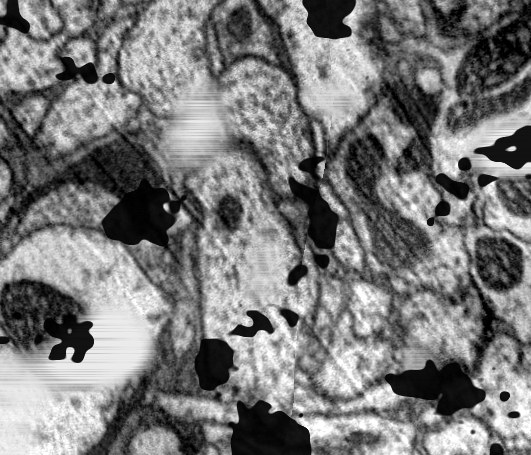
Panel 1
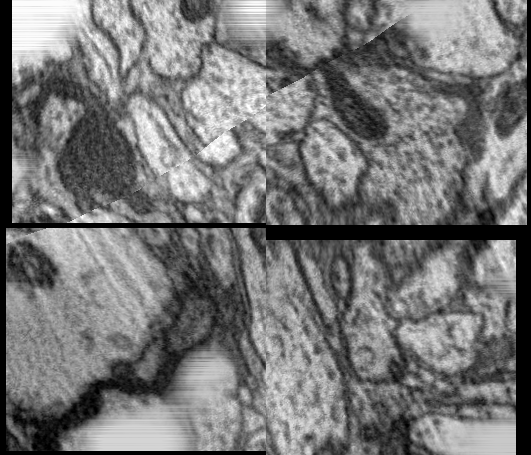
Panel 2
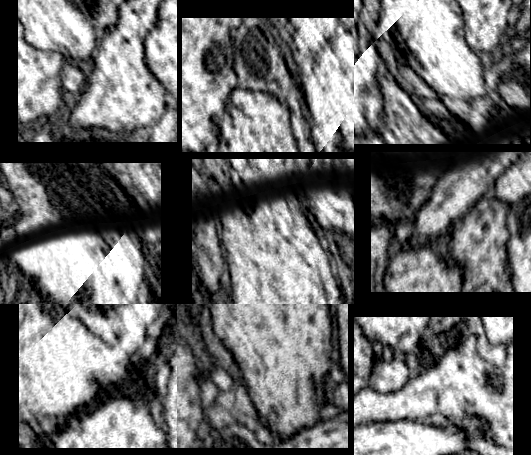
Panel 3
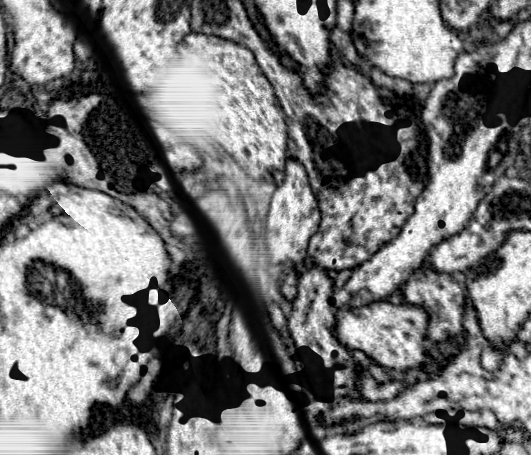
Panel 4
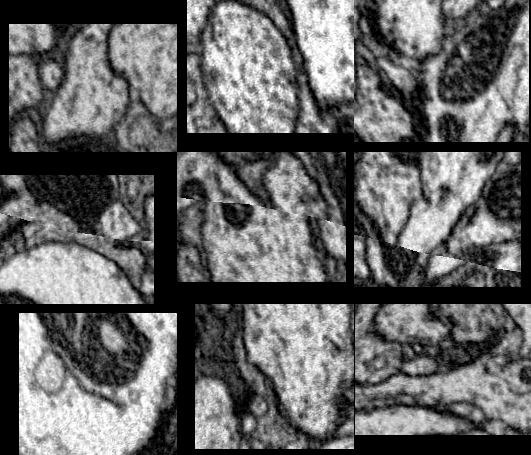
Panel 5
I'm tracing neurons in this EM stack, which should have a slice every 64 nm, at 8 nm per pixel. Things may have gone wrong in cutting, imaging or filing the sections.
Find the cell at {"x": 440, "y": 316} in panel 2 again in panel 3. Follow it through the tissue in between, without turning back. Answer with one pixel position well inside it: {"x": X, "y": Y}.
{"x": 418, "y": 283}

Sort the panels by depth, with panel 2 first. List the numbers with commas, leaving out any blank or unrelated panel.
2, 4, 3, 5, 1

